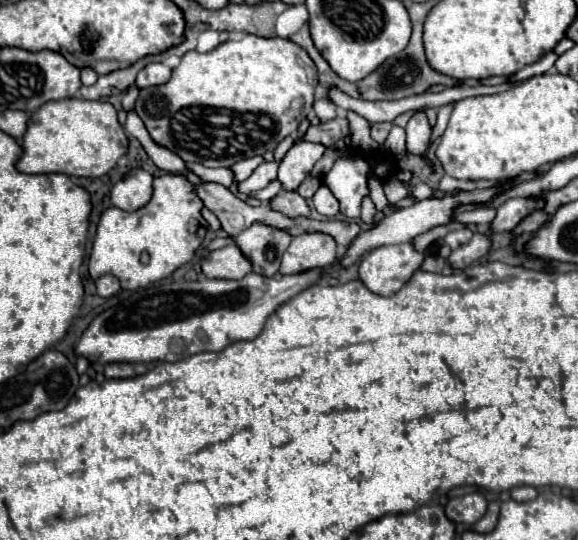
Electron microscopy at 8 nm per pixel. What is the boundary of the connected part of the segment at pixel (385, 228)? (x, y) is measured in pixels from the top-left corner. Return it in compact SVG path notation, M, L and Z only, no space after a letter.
M489 188L489 190L471 190L471 192L461 192L459 196L449 196L449 198L441 198L441 200L421 200L409 208L403 208L399 212L393 212L389 216L385 216L381 222L377 222L371 230L367 232L361 232L355 242L347 248L347 254L343 256L341 264L343 266L351 266L355 260L359 260L359 256L365 252L365 250L371 250L371 248L379 248L379 246L385 246L385 244L403 244L403 242L411 242L415 236L427 232L429 228L433 226L439 226L439 224L449 224L451 222L451 216L453 216L453 208L459 204L459 202L487 202L491 200L495 194L499 192L499 188Z

